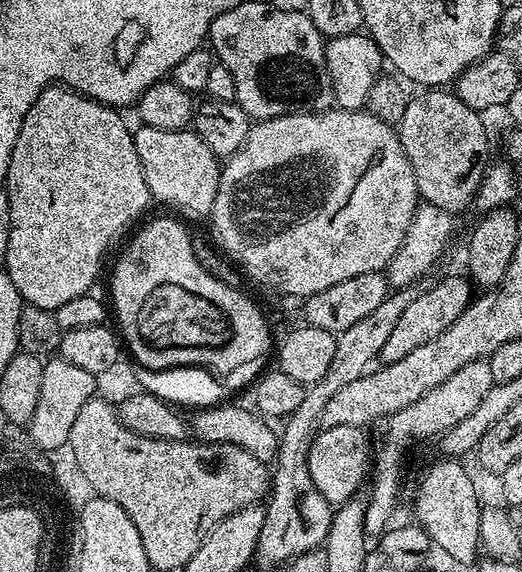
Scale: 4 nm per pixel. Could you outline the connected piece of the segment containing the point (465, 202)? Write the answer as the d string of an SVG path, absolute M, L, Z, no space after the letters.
M423 90L420 96L412 95L405 106L405 114L401 114L401 122L397 126L399 141L409 158L409 166L413 166L413 178L419 191L422 203L432 204L441 210L458 214L462 208L471 208L477 190L483 181L483 170L489 163L487 157L487 128L483 125L484 117L474 112L461 98L457 98L451 90Z

